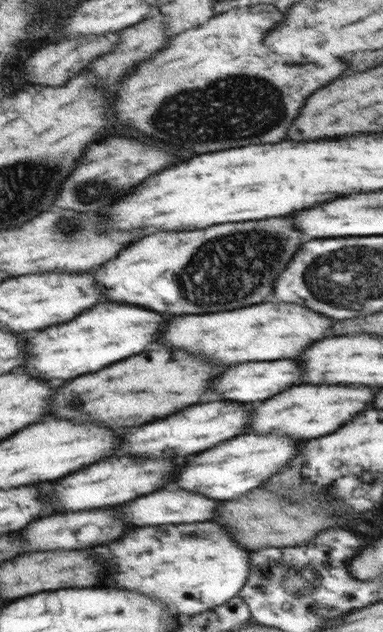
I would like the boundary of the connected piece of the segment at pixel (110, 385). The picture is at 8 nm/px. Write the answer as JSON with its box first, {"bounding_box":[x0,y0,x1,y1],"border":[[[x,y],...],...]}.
{"bounding_box":[51,348,223,430],"border":[[[169,348],[157,350],[157,358],[155,352],[141,352],[129,360],[123,360],[121,364],[111,364],[101,372],[89,372],[89,376],[79,376],[77,380],[59,386],[57,396],[53,396],[51,414],[55,418],[67,418],[75,422],[101,422],[113,430],[145,424],[201,402],[209,382],[221,372],[223,366],[191,358],[187,352],[173,352],[173,362]]]}

